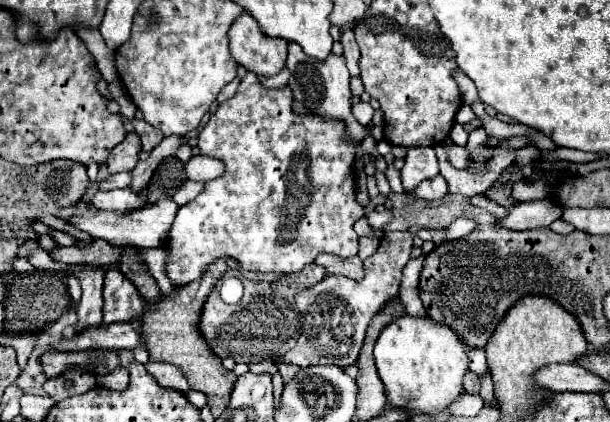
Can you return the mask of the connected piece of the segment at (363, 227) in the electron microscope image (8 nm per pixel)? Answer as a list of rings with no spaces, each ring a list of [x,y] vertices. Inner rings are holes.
[[[361,217],[361,219],[355,223],[355,233],[361,235],[361,237],[367,237],[367,235],[371,235],[371,237],[375,237],[375,239],[381,239],[381,237],[383,237],[383,231],[373,229],[365,217]]]

